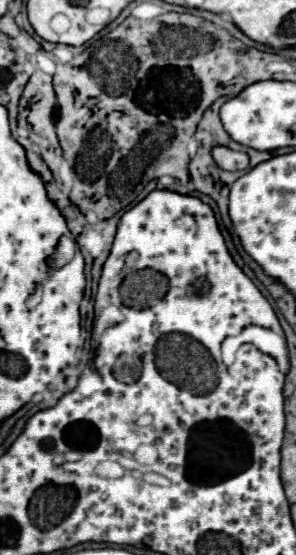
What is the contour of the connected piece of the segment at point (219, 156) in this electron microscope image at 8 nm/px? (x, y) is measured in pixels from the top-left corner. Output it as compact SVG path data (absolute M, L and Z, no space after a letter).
M216 147L212 151L216 163L226 169L226 171L238 171L238 169L246 169L248 167L248 153L240 153L240 151L232 151L226 147Z

